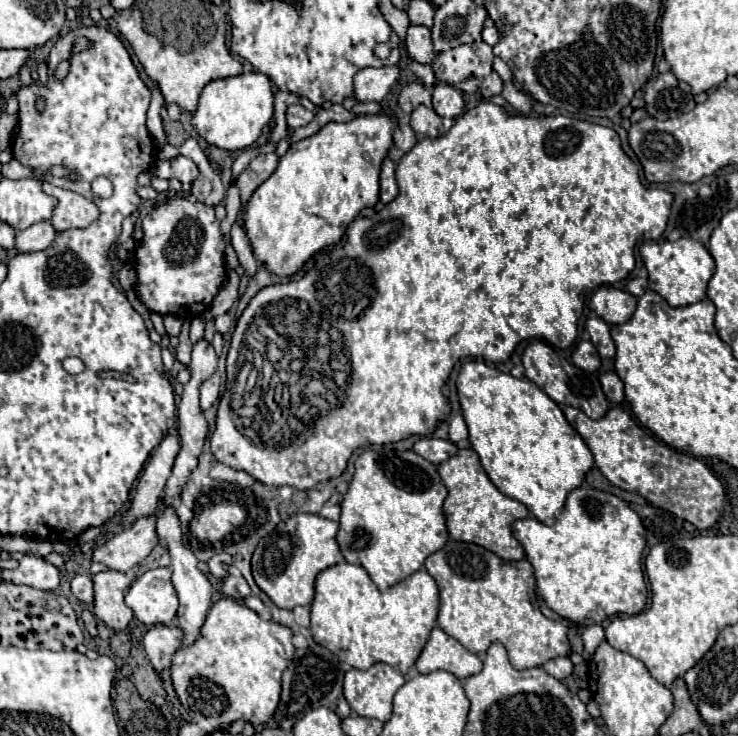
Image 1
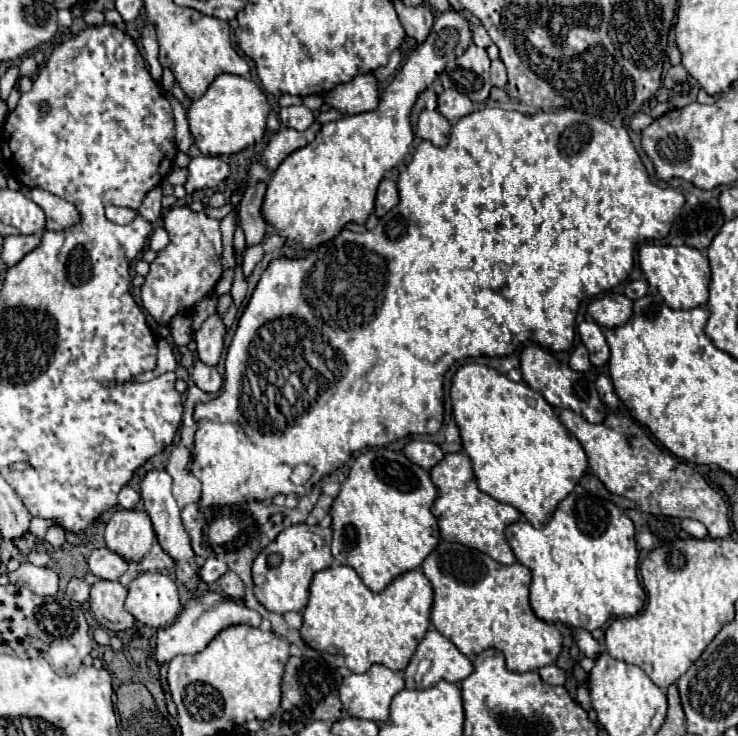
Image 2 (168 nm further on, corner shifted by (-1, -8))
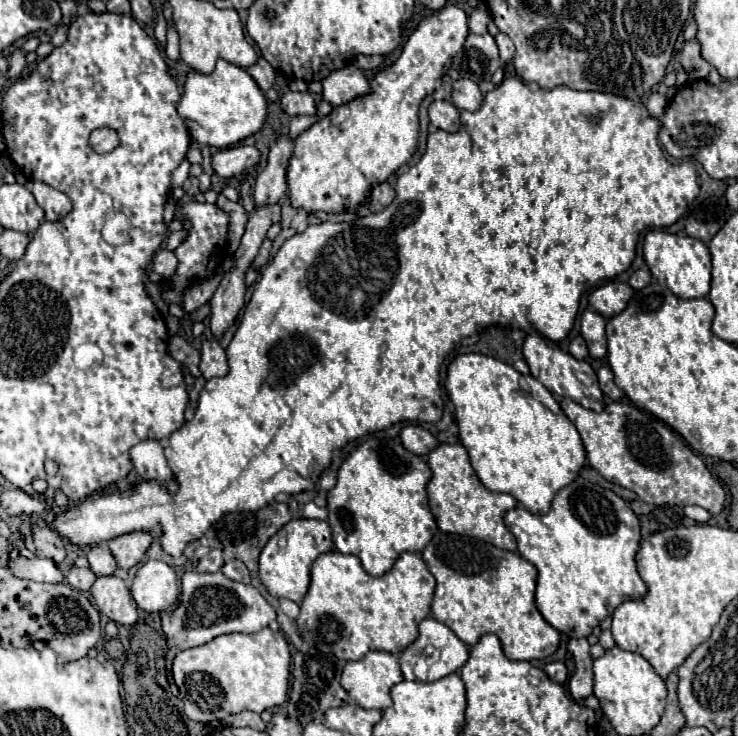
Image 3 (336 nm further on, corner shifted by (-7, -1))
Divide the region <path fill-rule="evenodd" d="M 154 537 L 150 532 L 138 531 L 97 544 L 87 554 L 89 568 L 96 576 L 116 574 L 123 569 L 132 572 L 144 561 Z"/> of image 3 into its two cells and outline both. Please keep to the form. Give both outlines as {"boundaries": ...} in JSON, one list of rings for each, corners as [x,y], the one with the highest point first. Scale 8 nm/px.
{"boundaries":[[[[138,531],[119,535],[107,542],[108,549],[114,555],[118,569],[134,571],[144,561],[145,553],[150,548],[155,535],[150,532]]],[[[107,542],[91,547],[87,558],[89,568],[96,576],[112,575],[119,571],[116,559],[114,559],[112,552],[109,551]]]]}

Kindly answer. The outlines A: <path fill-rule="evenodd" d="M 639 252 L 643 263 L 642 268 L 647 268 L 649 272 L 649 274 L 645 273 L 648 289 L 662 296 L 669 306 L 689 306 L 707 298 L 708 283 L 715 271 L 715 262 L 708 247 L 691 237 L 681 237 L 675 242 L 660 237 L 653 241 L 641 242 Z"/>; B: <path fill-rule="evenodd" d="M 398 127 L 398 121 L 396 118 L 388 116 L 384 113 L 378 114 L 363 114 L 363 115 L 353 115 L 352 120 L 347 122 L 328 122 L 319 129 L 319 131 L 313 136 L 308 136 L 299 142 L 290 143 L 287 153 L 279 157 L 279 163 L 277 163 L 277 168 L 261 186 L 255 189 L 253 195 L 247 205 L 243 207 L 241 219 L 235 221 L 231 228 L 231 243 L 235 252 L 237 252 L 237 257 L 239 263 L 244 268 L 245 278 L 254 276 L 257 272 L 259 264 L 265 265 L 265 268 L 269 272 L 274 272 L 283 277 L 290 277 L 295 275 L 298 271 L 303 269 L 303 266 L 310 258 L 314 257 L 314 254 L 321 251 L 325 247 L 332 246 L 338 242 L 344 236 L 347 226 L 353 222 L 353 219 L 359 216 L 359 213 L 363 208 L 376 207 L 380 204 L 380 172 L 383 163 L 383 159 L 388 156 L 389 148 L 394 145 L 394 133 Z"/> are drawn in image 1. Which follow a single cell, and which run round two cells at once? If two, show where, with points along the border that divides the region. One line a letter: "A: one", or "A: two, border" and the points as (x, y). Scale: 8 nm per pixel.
A: one
B: two, border (241, 219), (248, 242), (259, 263)

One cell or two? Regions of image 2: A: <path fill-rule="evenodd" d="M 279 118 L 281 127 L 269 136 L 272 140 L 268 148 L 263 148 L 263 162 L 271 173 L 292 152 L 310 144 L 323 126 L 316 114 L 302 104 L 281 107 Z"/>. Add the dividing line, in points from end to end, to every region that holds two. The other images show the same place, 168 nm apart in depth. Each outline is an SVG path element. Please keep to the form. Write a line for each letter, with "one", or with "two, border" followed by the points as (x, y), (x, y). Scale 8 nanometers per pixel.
A: two, border (316, 118), (302, 131), (287, 126), (281, 127)

